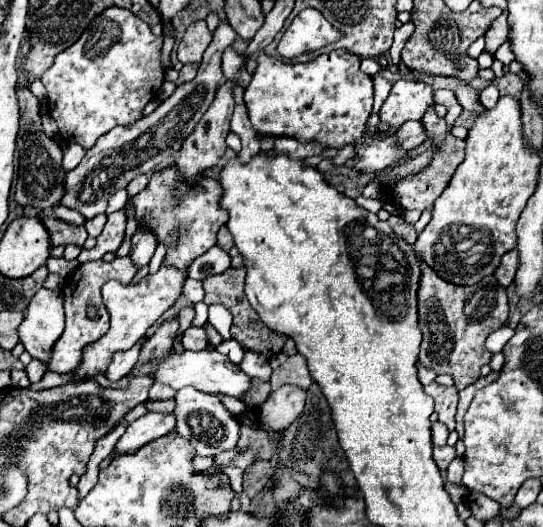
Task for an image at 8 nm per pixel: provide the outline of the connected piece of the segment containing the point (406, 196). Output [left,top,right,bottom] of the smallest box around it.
[388,109,464,211]

